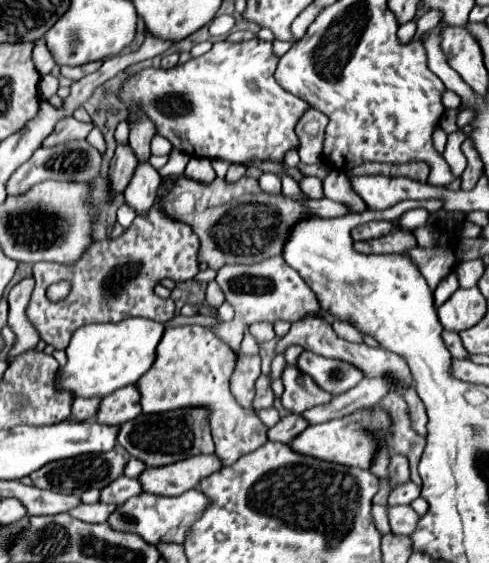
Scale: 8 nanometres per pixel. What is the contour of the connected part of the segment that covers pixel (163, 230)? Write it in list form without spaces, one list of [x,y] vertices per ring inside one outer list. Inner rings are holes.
[[[164,179],[148,215],[136,217],[132,227],[120,237],[96,241],[76,267],[60,267],[58,263],[34,265],[32,277],[36,287],[28,305],[28,317],[36,323],[42,341],[54,345],[56,349],[66,349],[74,331],[88,323],[116,323],[128,317],[144,317],[156,323],[166,323],[174,317],[174,301],[156,297],[154,287],[164,277],[172,281],[196,277],[200,267],[200,239],[190,225],[168,217],[160,207],[160,201],[168,195],[172,185],[174,179]],[[62,279],[72,283],[70,295],[58,303],[48,301],[46,289]]]

